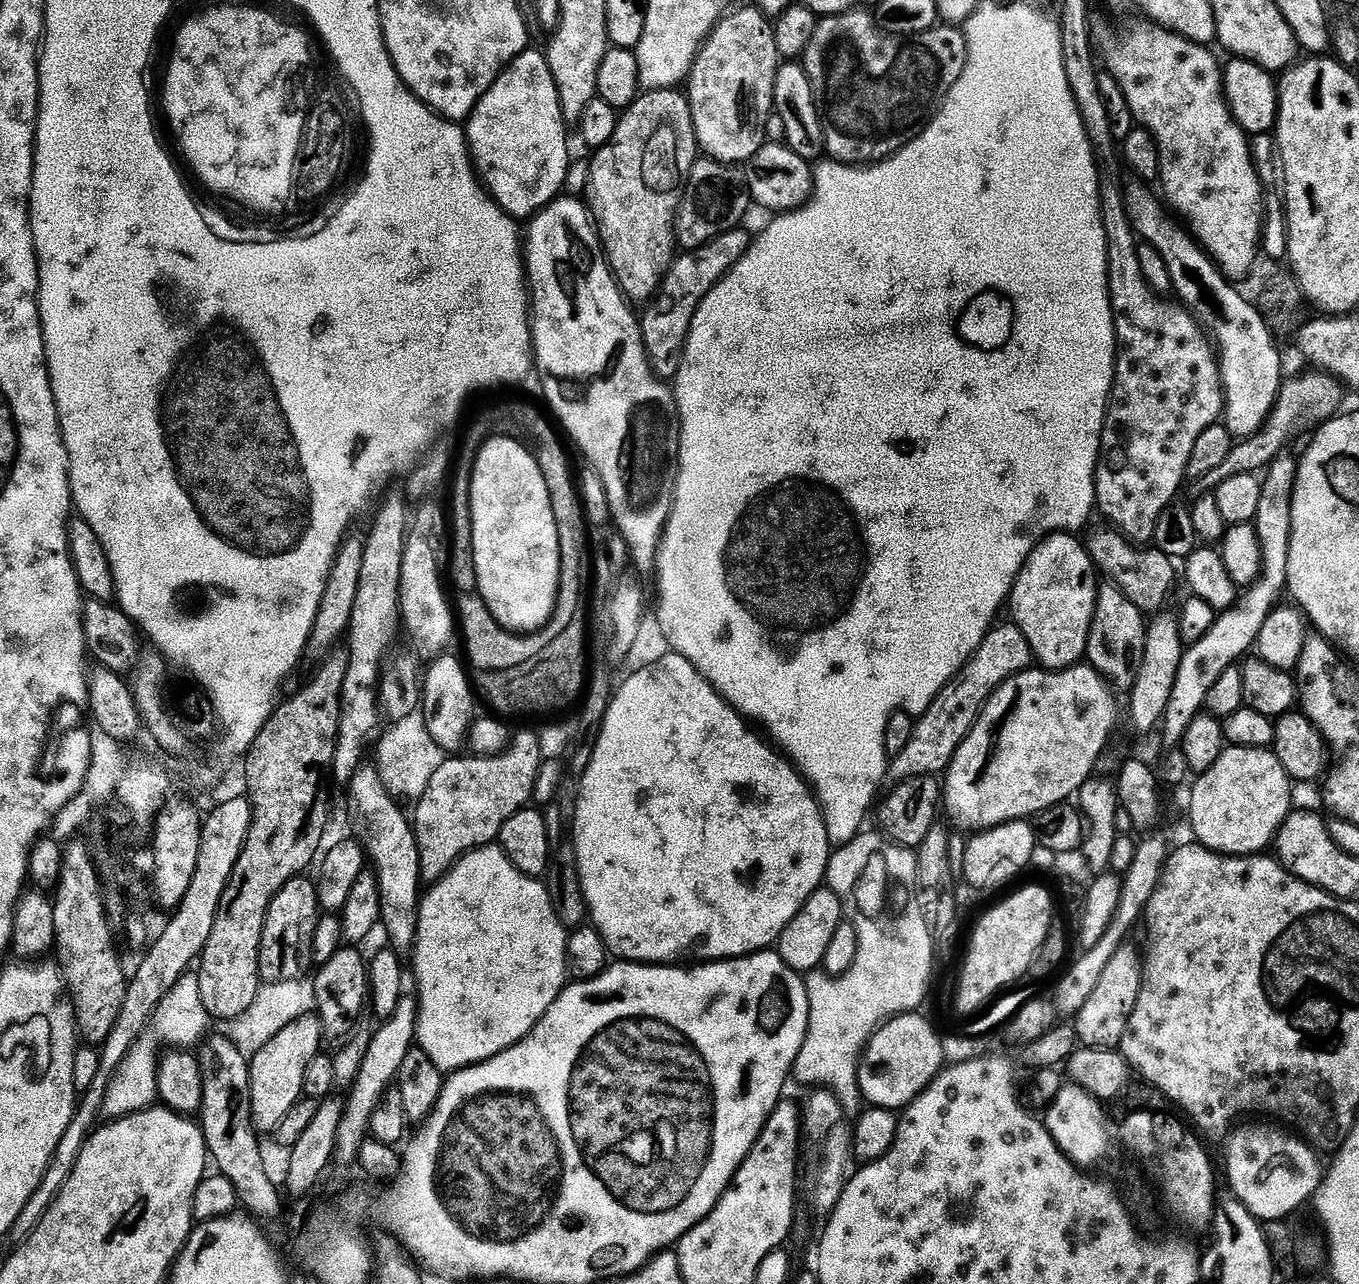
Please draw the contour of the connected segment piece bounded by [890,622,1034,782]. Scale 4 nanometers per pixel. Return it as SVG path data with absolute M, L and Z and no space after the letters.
M1015 622L1007 623L997 623L983 633L980 645L974 649L972 656L964 663L963 668L956 673L953 680L946 682L946 686L942 686L942 690L936 695L934 702L930 702L928 709L913 723L910 742L906 742L902 754L891 757L890 776L891 779L894 778L893 781L908 780L911 776L939 777L941 774L947 773L958 746L962 746L966 734L970 734L974 722L980 717L980 711L986 706L986 702L992 697L994 690L1005 684L1011 676L1017 676L1019 672L1029 671L1033 667L1032 647L1026 640L1026 634L1022 634L1022 630Z

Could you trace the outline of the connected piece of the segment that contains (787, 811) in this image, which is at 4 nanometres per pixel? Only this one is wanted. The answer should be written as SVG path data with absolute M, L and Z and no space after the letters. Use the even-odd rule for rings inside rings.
M667 655L638 669L617 690L616 696L614 692L609 699L608 713L598 729L600 737L597 740L595 737L592 757L578 782L574 811L571 813L570 839L576 851L586 912L591 927L602 938L605 948L620 962L672 966L677 962L711 962L751 956L753 952L771 949L779 941L784 927L800 913L810 894L825 883L828 860L832 857L834 846L828 841L820 801L796 765L759 731L756 733L748 728L752 727L749 721L717 692L703 672L699 672L685 656ZM708 852L780 852L780 880L776 880L776 872L744 872L744 856L708 856Z

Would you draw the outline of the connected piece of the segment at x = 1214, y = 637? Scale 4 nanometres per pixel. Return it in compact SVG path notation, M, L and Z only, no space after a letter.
M1284 459L1273 460L1262 476L1262 499L1258 502L1258 514L1254 521L1262 550L1260 576L1237 595L1232 607L1217 615L1204 637L1185 647L1184 657L1178 666L1178 678L1174 678L1174 690L1170 694L1170 702L1166 702L1166 714L1158 729L1158 737L1165 749L1177 747L1196 716L1205 711L1208 692L1214 690L1214 682L1222 678L1226 669L1243 661L1255 649L1262 622L1266 622L1273 608L1281 603L1280 592L1282 596L1288 587L1292 495L1296 485L1297 461Z

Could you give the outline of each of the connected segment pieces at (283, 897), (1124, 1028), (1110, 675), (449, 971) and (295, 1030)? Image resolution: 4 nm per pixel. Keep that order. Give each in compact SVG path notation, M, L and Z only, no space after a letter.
M297 874L292 877L292 879L287 880L287 882L282 885L282 887L278 890L278 894L274 894L274 898L270 902L270 906L268 907L268 913L266 914L266 922L264 923L264 929L262 930L262 942L260 943L260 979L264 981L267 976L270 976L274 981L289 976L292 974L292 968L295 968L297 971L301 971L302 965L304 964L304 956L306 960L306 953L311 949L312 946L312 938L315 934L317 921L320 920L322 916L322 909L320 907L320 903L316 898L316 886L315 883L311 879L307 880L307 875Z
M1125 942L1120 949L1106 962L1106 970L1102 970L1102 978L1098 978L1098 986L1090 998L1082 1006L1082 1010L1076 1013L1076 1036L1079 1043L1085 1048L1116 1048L1120 1040L1128 1031L1128 1019L1138 1002L1138 994L1142 990L1144 981L1144 962L1142 952L1132 945L1132 942Z
M1104 583L1099 585L1096 594L1096 609L1088 635L1086 660L1113 685L1131 686L1142 666L1142 654L1146 650L1146 616L1115 584Z
M485 846L483 848L473 848L471 852L465 852L439 880L435 881L431 885L432 888L423 893L422 899L419 901L419 916L417 918L416 936L414 939L414 945L416 949L412 952L412 968L416 971L416 988L414 988L414 995L418 999L419 1004L417 1006L416 1014L416 1037L415 1043L418 1047L425 1052L433 1062L434 1066L440 1068L440 1071L444 1074L451 1074L453 1072L459 1072L461 1068L468 1068L472 1064L481 1064L484 1060L494 1058L499 1052L504 1052L507 1048L513 1048L515 1044L520 1043L529 1036L532 1031L536 1028L536 1023L539 1022L543 1016L548 1013L550 1006L560 996L561 992L564 991L566 985L570 980L570 973L568 971L568 955L566 954L566 946L568 945L568 932L566 931L566 925L560 921L558 914L554 910L554 906L550 902L550 894L548 893L547 887L537 877L527 876L522 874L512 865L510 858L499 848L499 846Z
M315 1015L300 1016L284 1029L277 1031L277 1036L270 1038L258 1052L251 1057L248 1077L250 1078L250 1098L252 1104L252 1124L257 1133L275 1133L277 1126L290 1114L290 1110L304 1096L303 1078L306 1076L306 1068L312 1059L322 1052L322 1029L320 1021Z

